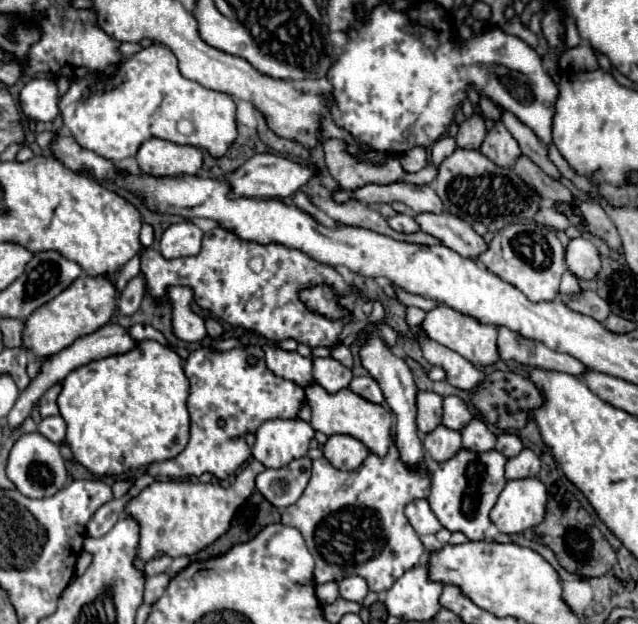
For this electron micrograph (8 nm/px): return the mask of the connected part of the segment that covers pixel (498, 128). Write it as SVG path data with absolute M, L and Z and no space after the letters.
M495 123L493 129L487 133L481 149L479 149L487 159L491 159L499 167L513 169L515 161L521 157L519 143L509 135L507 127L503 123Z

